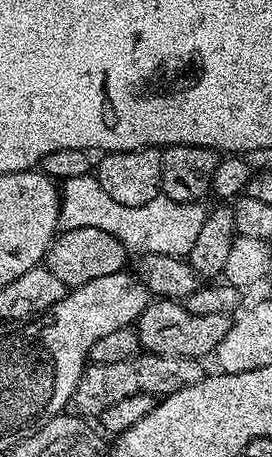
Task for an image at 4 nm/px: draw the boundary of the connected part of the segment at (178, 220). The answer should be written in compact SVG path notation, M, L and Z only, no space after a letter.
M89 173L82 177L70 177L63 180L60 187L60 231L69 231L79 227L102 229L102 233L110 233L110 237L118 237L129 252L148 255L187 256L194 245L198 233L202 233L206 222L206 207L203 202L179 203L167 199L161 193L154 201L146 201L146 205L131 207L118 205L102 185L98 185L95 174Z

